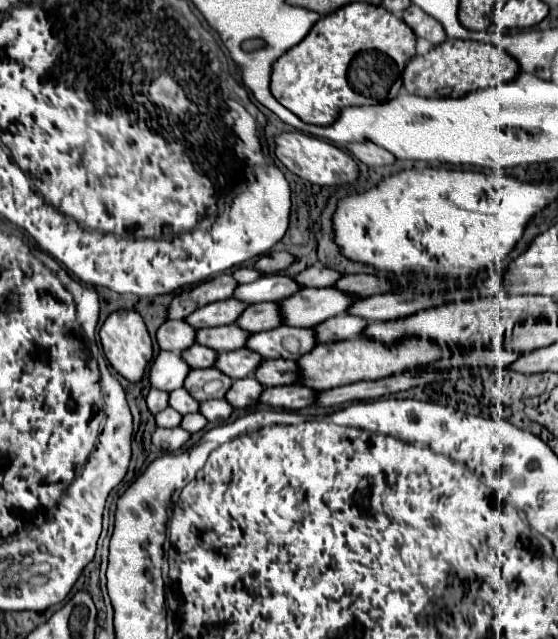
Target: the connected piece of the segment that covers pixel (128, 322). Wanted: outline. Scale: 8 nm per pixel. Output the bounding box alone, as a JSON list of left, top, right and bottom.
[101,311,153,383]

